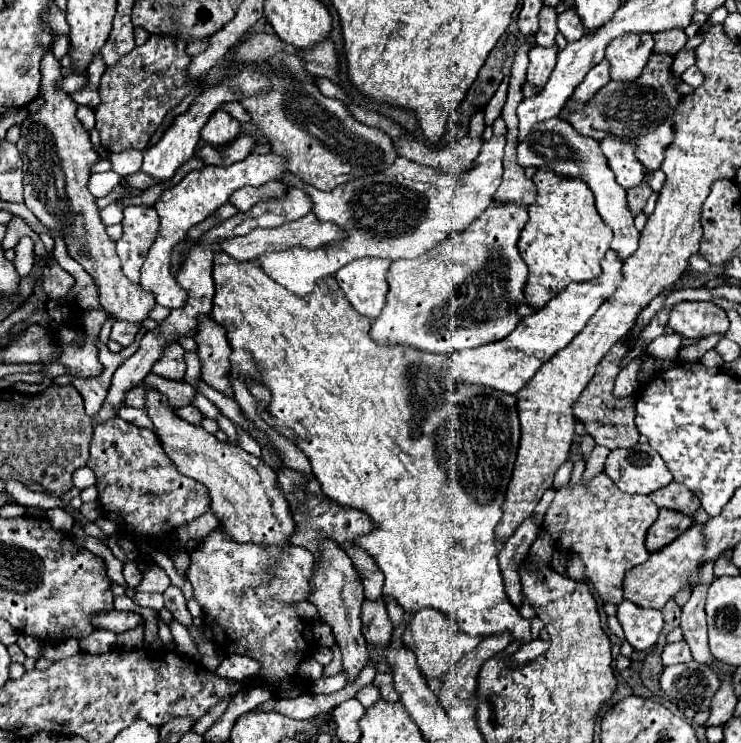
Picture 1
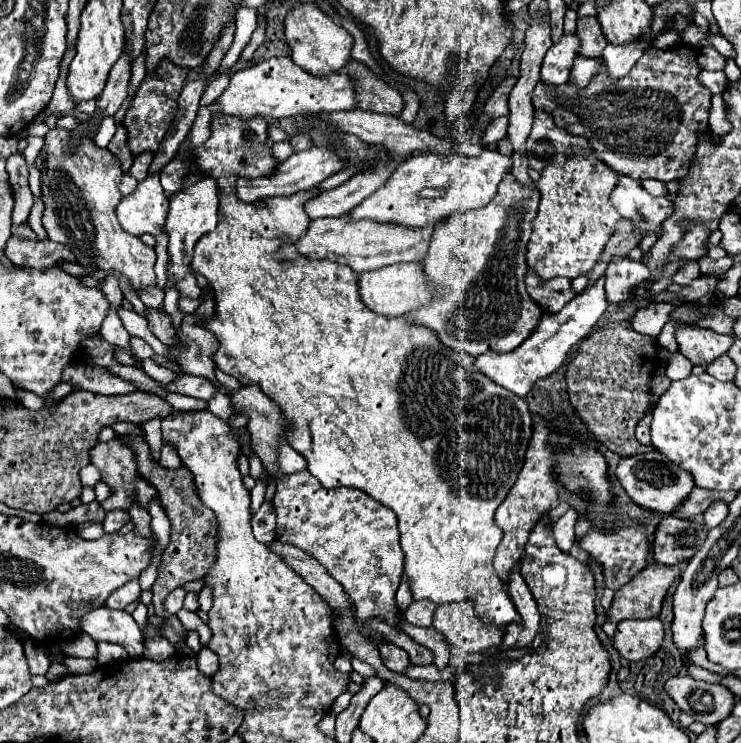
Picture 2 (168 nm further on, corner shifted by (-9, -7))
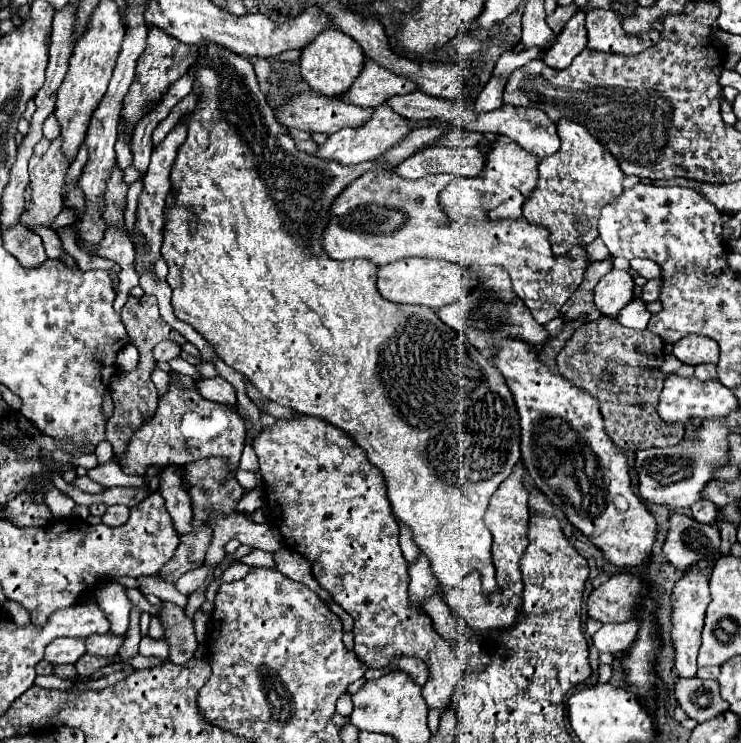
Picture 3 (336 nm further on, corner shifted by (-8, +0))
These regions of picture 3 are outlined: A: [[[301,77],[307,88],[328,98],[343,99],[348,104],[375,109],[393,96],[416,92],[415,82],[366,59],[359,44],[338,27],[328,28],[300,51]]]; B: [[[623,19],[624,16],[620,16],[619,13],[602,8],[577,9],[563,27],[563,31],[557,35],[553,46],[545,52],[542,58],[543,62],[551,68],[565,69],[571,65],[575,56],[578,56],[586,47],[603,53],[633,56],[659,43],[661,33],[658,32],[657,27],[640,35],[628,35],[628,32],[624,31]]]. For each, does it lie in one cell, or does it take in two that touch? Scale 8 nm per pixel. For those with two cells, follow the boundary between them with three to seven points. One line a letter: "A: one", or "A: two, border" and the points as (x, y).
A: two, border (367, 60), (354, 79), (342, 98)
B: two, border (587, 10), (584, 22), (587, 32), (587, 46)

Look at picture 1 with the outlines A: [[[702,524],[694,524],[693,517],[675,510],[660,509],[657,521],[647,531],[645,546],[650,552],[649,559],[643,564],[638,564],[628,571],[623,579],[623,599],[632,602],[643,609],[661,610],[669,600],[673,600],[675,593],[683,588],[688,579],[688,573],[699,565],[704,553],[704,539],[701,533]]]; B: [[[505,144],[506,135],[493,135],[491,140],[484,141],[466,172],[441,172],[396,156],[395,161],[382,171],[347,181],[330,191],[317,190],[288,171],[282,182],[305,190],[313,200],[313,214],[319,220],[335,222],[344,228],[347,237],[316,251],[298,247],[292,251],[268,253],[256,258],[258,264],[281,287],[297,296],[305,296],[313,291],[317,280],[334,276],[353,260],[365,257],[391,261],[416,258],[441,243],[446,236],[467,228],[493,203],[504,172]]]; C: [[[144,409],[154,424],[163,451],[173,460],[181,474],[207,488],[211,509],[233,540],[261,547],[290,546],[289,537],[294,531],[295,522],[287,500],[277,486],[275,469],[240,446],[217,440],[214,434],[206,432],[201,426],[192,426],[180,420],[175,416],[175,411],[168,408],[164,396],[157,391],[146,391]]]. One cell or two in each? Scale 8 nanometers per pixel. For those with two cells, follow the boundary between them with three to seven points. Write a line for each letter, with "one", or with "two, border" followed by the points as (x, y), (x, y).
A: two, border (694, 525), (691, 525), (664, 547), (650, 553)
B: one
C: one

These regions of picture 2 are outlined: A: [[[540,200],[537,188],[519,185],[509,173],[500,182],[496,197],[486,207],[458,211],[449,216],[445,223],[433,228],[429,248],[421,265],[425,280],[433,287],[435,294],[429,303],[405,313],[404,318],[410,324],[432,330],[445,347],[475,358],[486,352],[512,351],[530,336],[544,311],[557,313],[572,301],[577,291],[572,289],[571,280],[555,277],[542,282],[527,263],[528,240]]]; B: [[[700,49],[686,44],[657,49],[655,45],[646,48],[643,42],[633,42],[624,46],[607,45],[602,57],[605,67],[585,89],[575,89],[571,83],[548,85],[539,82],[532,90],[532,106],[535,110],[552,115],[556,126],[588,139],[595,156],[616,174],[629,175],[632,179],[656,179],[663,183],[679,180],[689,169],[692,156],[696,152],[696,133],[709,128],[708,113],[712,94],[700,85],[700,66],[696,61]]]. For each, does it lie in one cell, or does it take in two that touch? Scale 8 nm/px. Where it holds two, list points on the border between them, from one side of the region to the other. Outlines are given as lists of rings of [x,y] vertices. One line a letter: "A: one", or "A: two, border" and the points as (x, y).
A: two, border (528, 267), (524, 281), (526, 290), (543, 311)
B: two, border (646, 48), (622, 78), (609, 78), (605, 65)

